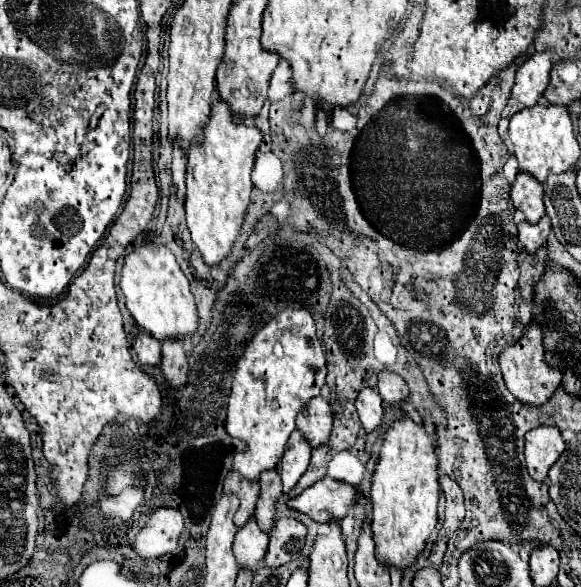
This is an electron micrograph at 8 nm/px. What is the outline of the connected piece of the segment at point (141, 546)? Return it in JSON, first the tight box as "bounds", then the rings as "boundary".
{"bounds":[132,506,184,558],"boundary":[[[160,506],[152,512],[146,526],[138,532],[132,546],[142,558],[164,556],[176,550],[182,528],[184,528],[182,512],[176,508]]]}

